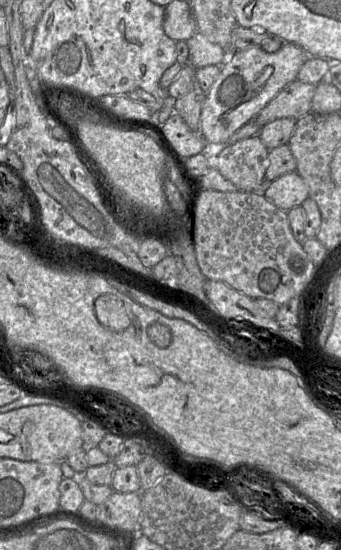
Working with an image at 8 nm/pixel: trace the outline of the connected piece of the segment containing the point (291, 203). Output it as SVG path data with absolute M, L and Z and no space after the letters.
M295 170L270 182L264 197L278 208L289 211L301 206L309 197L309 192L304 179Z

